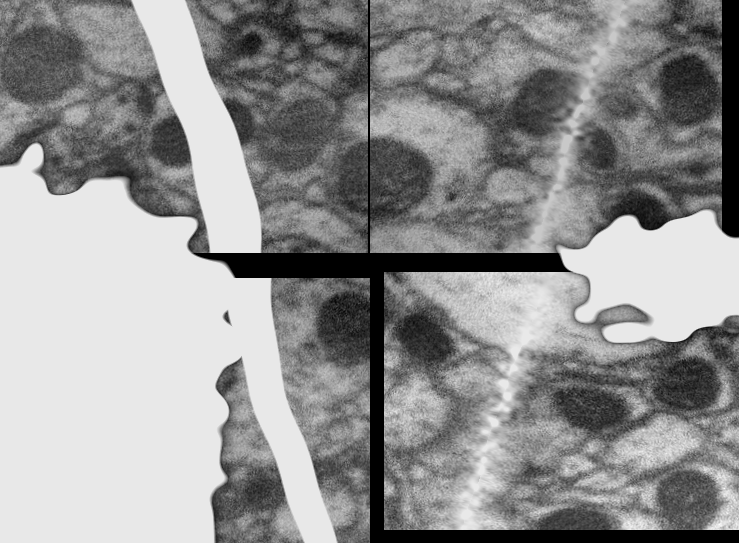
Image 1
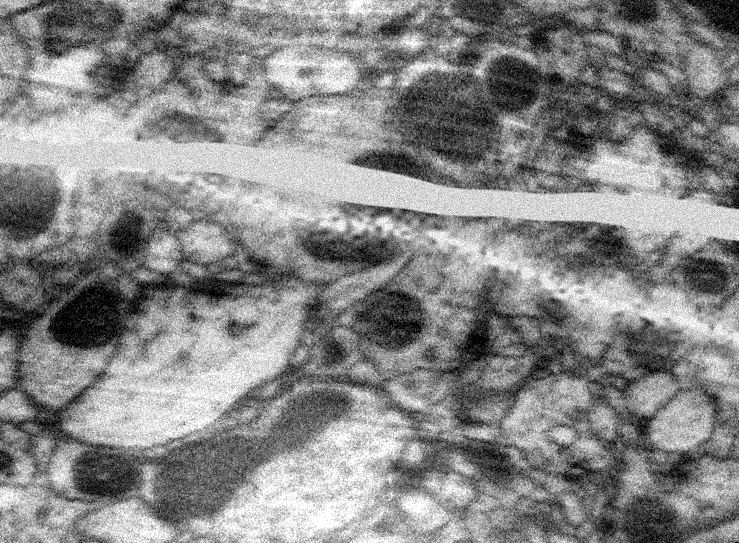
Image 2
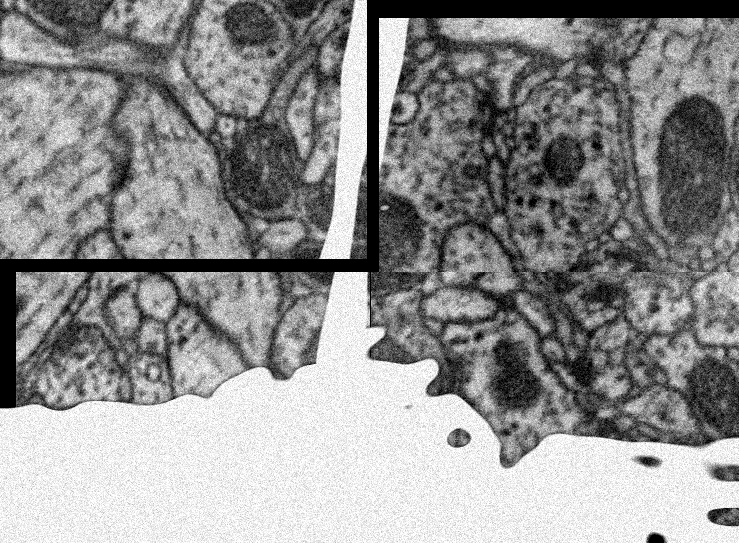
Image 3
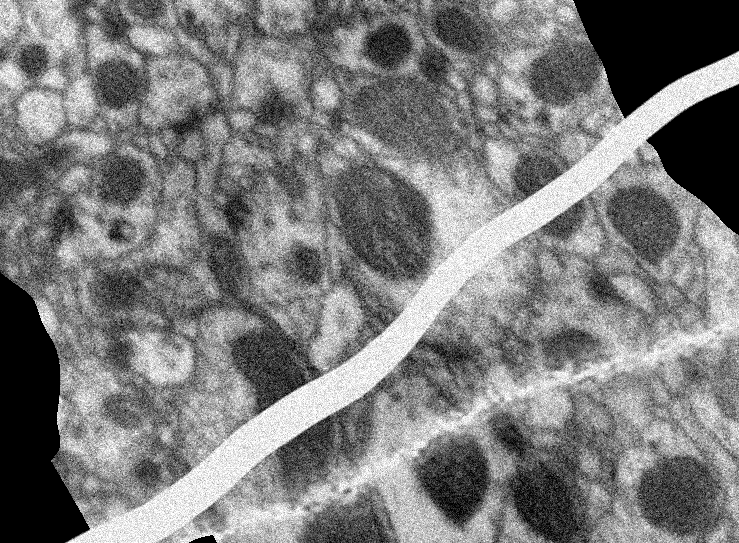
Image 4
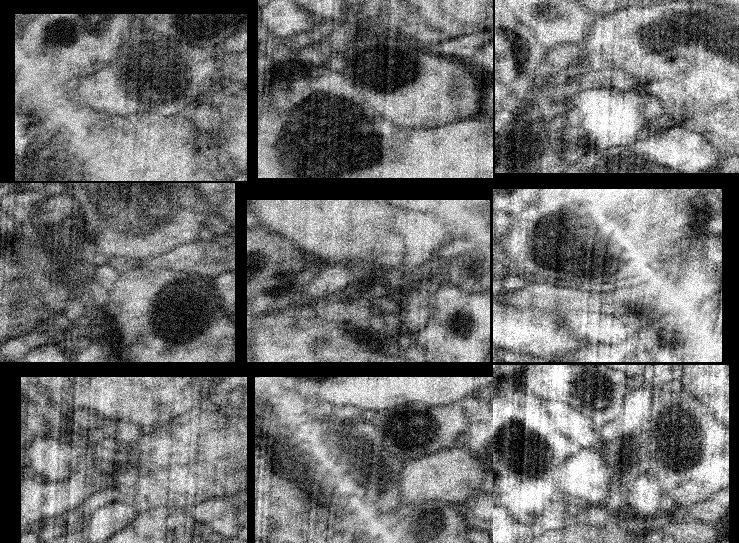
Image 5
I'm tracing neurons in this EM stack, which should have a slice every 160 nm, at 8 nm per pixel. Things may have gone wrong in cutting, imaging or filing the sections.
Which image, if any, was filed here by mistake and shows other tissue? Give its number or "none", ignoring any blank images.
3

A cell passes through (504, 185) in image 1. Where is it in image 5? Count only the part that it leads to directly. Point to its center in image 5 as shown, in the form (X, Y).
(283, 16)

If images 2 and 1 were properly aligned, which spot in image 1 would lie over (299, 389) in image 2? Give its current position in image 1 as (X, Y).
(460, 363)

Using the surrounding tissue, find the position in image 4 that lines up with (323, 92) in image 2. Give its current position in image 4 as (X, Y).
(514, 197)

